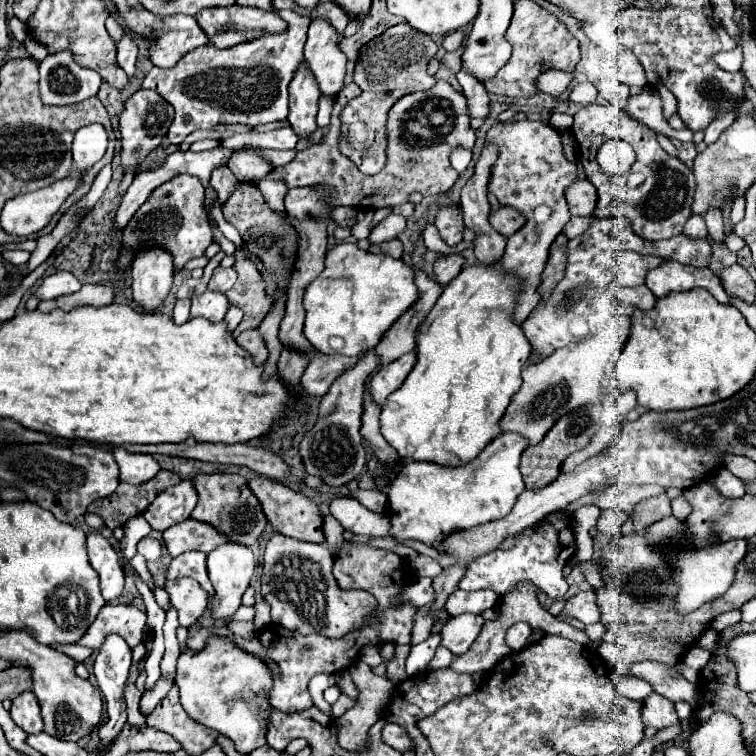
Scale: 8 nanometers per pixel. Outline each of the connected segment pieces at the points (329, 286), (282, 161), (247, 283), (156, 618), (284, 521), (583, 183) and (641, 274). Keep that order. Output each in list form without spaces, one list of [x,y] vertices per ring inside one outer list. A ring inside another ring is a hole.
[[[342,243],[328,251],[326,271],[322,271],[306,289],[304,335],[320,353],[354,357],[374,349],[388,327],[392,327],[418,297],[414,269],[402,259],[374,255],[356,245]]]
[[[262,149],[260,151],[266,159],[268,159],[268,163],[272,165],[272,167],[282,167],[282,165],[286,165],[286,163],[290,163],[290,159],[296,155],[296,151],[270,151],[270,149]]]
[[[238,249],[234,255],[236,255],[234,269],[238,273],[238,279],[236,279],[234,287],[226,293],[226,297],[232,305],[236,305],[244,311],[244,319],[234,329],[234,337],[238,337],[242,331],[258,327],[262,323],[262,319],[268,315],[274,299],[272,299],[272,295],[266,293],[266,283],[264,283],[260,271],[256,269],[256,265],[246,257],[246,253],[242,249]]]
[[[134,577],[134,583],[136,583],[136,587],[138,587],[138,591],[140,591],[142,599],[144,599],[144,605],[146,605],[148,625],[150,625],[150,627],[154,627],[154,633],[156,633],[156,629],[160,629],[160,631],[162,631],[162,625],[164,625],[164,619],[166,619],[164,611],[158,607],[158,603],[156,603],[156,599],[154,599],[152,591],[148,589],[148,585],[146,585],[140,577]]]
[[[256,477],[250,481],[250,489],[252,493],[258,497],[268,521],[272,523],[272,527],[292,539],[300,539],[300,541],[308,541],[308,543],[324,543],[324,533],[322,533],[322,515],[318,511],[318,505],[304,497],[302,493],[292,491],[286,485],[280,485],[276,481],[270,481],[268,477]]]
[[[576,179],[566,191],[566,201],[570,207],[572,215],[580,215],[580,217],[590,217],[594,207],[596,207],[596,187],[588,181],[588,179]]]
[[[618,253],[614,275],[622,287],[638,287],[644,285],[648,271],[660,267],[664,259],[652,255],[638,255],[638,253]]]

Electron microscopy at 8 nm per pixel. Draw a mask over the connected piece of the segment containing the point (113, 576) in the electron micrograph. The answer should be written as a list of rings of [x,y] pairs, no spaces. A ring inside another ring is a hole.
[[[98,531],[88,535],[88,557],[90,565],[100,575],[100,589],[106,601],[116,599],[124,589],[124,571],[118,565],[118,555],[112,549],[110,541]]]

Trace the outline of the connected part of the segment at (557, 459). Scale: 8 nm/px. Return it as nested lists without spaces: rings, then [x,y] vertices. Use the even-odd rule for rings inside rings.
[[[584,405],[584,407],[588,407],[588,409],[582,409],[582,407],[580,407],[580,409],[570,411],[568,415],[560,417],[560,419],[556,421],[556,425],[544,435],[544,439],[542,439],[540,443],[530,445],[530,447],[524,451],[522,461],[520,461],[520,473],[522,473],[522,477],[524,477],[526,489],[538,491],[538,489],[546,487],[548,483],[552,483],[552,479],[556,479],[556,477],[560,475],[560,465],[562,465],[562,461],[564,461],[570,453],[574,453],[574,451],[578,451],[578,449],[582,449],[582,447],[586,447],[586,445],[590,443],[592,435],[594,435],[596,429],[598,429],[598,423],[596,423],[596,419],[592,417],[592,407],[590,407],[590,405]]]

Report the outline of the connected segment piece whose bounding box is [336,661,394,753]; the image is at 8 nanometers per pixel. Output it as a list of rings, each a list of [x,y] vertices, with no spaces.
[[[363,661],[352,665],[349,672],[356,687],[360,689],[360,697],[358,697],[358,703],[350,711],[346,711],[340,719],[336,719],[336,731],[338,731],[338,745],[350,753],[358,753],[368,747],[368,731],[380,719],[380,715],[388,703],[390,691],[394,689],[394,683],[386,677],[378,677]]]

